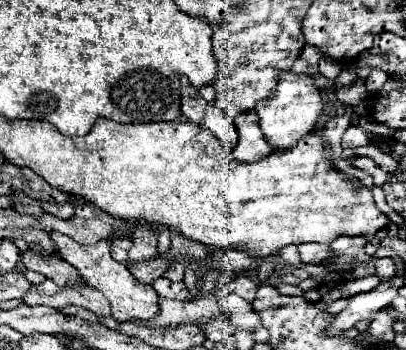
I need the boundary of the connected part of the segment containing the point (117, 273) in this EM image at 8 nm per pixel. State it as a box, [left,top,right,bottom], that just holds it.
[49,232,159,322]

